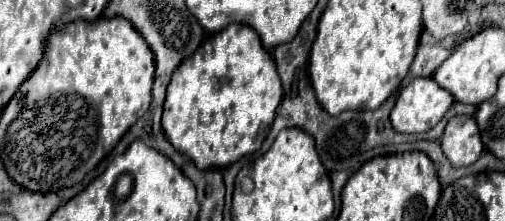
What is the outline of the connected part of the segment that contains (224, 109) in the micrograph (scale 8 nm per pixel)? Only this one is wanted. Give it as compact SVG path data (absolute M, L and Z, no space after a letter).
M233 23L227 29L219 31L213 37L211 45L199 45L199 49L191 57L187 57L187 61L183 61L179 69L175 69L167 87L163 107L163 131L171 145L179 149L179 153L193 159L201 171L221 169L239 161L247 153L259 151L275 119L275 111L281 103L281 97L283 89L275 61L263 49L259 35L247 25Z

